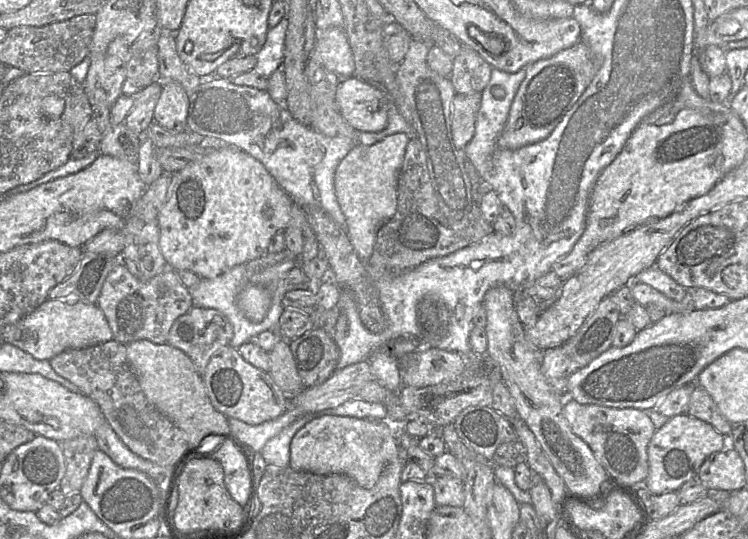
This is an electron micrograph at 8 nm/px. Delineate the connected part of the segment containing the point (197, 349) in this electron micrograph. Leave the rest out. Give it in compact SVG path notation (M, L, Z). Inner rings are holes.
M192 307L172 325L167 343L183 351L202 375L211 356L219 349L230 345L233 327L227 317L216 309Z

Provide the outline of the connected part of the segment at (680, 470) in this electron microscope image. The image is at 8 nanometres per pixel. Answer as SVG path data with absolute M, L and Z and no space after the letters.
M686 413L669 418L655 431L648 444L649 472L642 484L655 495L677 491L684 483L698 477L701 465L709 456L725 449L728 444L730 442L723 434L701 419Z

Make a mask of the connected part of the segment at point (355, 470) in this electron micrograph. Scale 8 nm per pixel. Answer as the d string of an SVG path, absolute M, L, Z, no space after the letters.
M324 415L299 429L290 444L292 469L318 475L346 475L365 489L377 483L384 468L397 456L395 427L388 420Z

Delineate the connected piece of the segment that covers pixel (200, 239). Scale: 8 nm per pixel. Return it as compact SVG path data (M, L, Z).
M226 146L222 149L217 149L211 153L204 155L197 160L189 163L185 168L177 171L172 175L171 184L167 194L167 200L158 215L159 226L159 247L163 257L167 262L167 266L175 271L191 271L198 275L200 278L213 279L221 274L229 271L235 266L246 264L258 258L261 258L268 253L268 246L273 237L283 232L290 226L298 227L305 235L313 230L308 221L304 209L298 205L287 192L285 192L276 180L267 171L264 165L256 160L248 153L236 148Z

